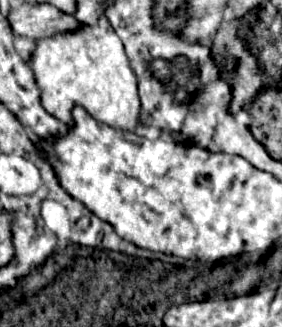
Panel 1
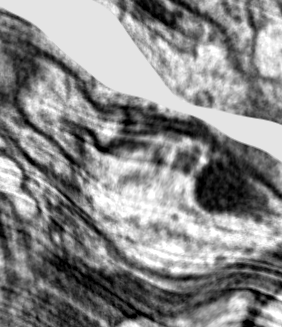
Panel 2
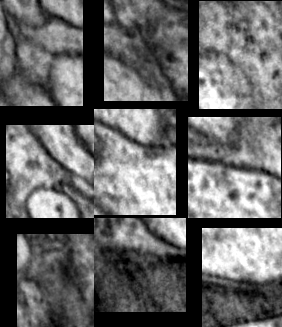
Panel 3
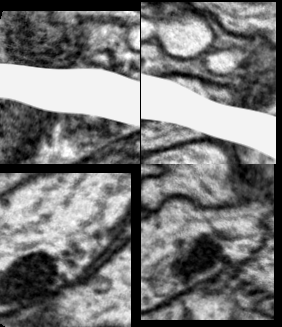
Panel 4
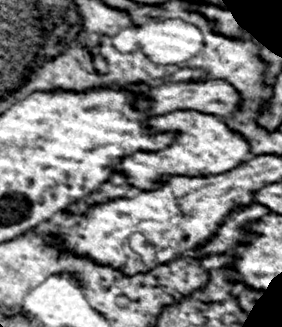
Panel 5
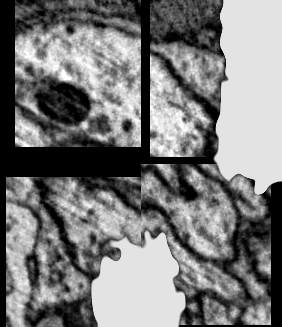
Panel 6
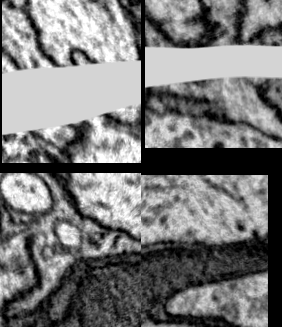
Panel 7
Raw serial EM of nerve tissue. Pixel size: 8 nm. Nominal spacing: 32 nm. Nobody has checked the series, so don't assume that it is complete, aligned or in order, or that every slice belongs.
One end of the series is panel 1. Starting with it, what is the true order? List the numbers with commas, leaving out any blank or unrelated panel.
1, 7, 3, 5, 6, 2, 4

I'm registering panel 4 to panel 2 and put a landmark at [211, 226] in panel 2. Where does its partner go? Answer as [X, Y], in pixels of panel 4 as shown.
[9, 250]

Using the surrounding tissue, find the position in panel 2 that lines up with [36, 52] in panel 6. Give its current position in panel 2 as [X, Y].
[253, 233]

